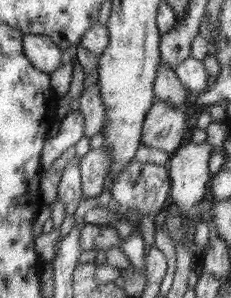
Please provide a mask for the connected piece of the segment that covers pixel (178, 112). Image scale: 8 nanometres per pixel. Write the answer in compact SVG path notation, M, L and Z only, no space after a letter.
M156 99L143 122L142 145L173 154L188 139L189 130L183 108Z

